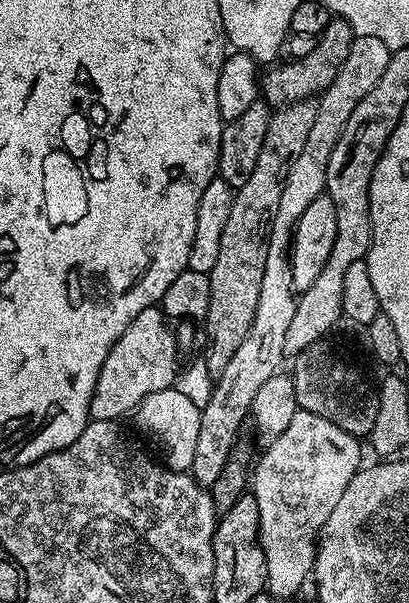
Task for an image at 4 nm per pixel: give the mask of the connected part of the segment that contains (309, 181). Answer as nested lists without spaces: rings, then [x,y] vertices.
[[[356,36],[351,45],[351,53],[347,53],[347,61],[343,61],[343,69],[335,73],[335,81],[331,81],[331,85],[316,100],[315,125],[311,125],[311,134],[299,152],[299,157],[295,157],[291,173],[287,173],[283,198],[279,201],[279,213],[275,213],[275,221],[269,230],[267,269],[263,269],[263,285],[259,288],[259,306],[255,309],[255,321],[251,321],[247,337],[243,337],[242,344],[235,349],[235,354],[228,361],[223,373],[216,376],[211,397],[208,398],[207,405],[201,408],[198,444],[195,445],[190,472],[203,488],[209,489],[219,478],[233,447],[236,446],[235,435],[252,410],[256,393],[268,377],[278,372],[278,366],[285,359],[284,340],[291,325],[291,317],[295,317],[297,304],[291,262],[297,223],[303,213],[307,213],[307,205],[311,205],[315,197],[325,194],[327,161],[331,157],[331,149],[335,149],[351,113],[355,113],[355,105],[359,105],[359,101],[363,101],[363,97],[367,97],[371,89],[375,89],[379,77],[383,77],[383,69],[387,69],[390,54],[389,47],[383,45],[379,37]]]

